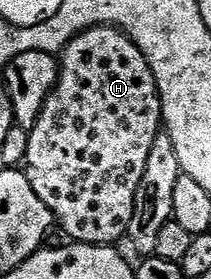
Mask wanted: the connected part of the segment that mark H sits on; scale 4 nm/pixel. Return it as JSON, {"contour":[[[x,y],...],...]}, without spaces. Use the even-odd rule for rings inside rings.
{"contour":[[[95,25],[93,29],[85,29],[82,33],[77,33],[66,44],[65,49],[61,50],[58,62],[58,81],[55,82],[54,89],[46,97],[33,127],[28,130],[30,138],[28,139],[24,172],[28,183],[32,183],[32,191],[36,191],[36,195],[42,200],[44,207],[48,207],[48,211],[52,211],[57,228],[59,230],[62,228],[70,236],[67,238],[71,242],[83,245],[113,246],[118,243],[114,241],[120,240],[121,237],[123,240],[129,234],[132,223],[132,203],[136,199],[136,187],[140,187],[140,175],[144,175],[144,163],[148,163],[148,151],[152,151],[152,143],[160,135],[162,128],[162,100],[158,94],[158,84],[152,75],[152,67],[148,63],[148,59],[144,59],[140,47],[136,47],[136,43],[132,43],[132,39],[126,36],[121,29],[108,25]]]}

